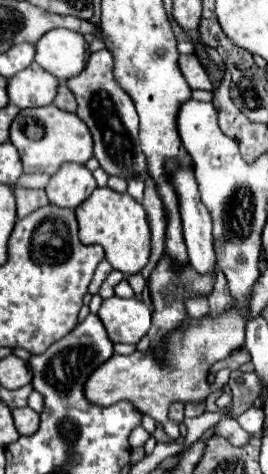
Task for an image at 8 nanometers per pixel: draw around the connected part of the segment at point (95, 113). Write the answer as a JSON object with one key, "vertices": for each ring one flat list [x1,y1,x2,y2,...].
{"vertices":[[108,50,92,52,86,68,68,80,68,88,78,102,78,118,88,126,94,138,94,158,108,174,122,176,124,180,140,174,146,176,146,160,138,142,138,116,130,96,112,80,112,56]]}

